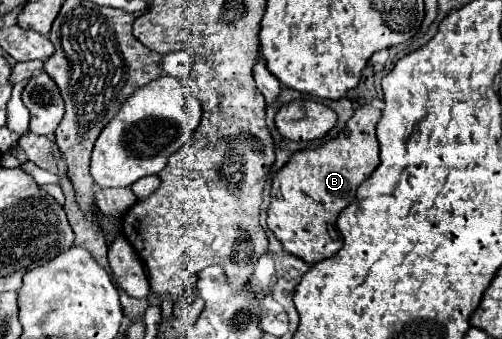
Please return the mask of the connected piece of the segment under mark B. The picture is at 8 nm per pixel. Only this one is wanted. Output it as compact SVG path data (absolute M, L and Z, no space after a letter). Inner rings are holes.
M363 105L347 121L345 129L325 145L317 149L303 149L291 157L291 161L277 171L271 187L271 205L267 211L267 225L275 231L283 249L309 265L333 257L343 239L339 239L335 219L355 199L357 187L379 165L379 143L375 137L381 109L375 105Z

